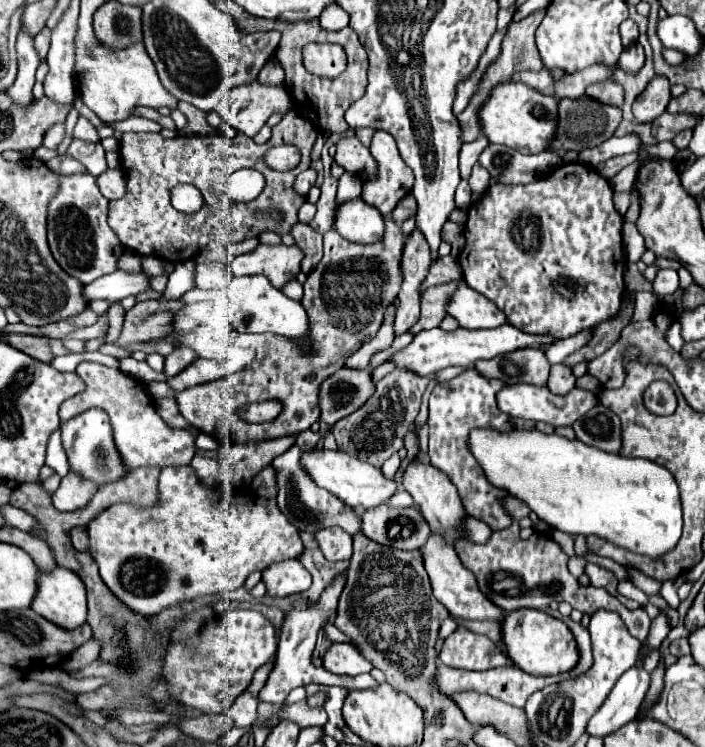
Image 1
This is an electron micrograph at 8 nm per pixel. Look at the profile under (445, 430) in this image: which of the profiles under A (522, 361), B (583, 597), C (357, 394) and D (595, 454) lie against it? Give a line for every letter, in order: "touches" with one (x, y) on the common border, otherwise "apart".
A: touches (488, 378)
B: touches (503, 527)
C: apart
D: touches (477, 460)

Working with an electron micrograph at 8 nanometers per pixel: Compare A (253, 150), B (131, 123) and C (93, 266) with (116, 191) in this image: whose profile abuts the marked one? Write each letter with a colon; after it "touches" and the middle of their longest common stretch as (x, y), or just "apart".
A: touches (125, 186)
B: apart
C: touches (100, 190)

